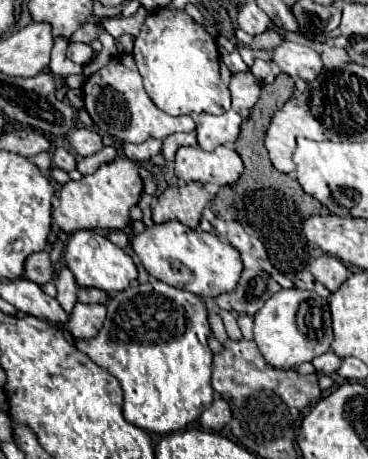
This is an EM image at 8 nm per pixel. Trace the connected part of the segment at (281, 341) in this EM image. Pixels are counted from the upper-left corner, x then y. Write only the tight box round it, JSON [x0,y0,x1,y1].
[254,289,332,369]

